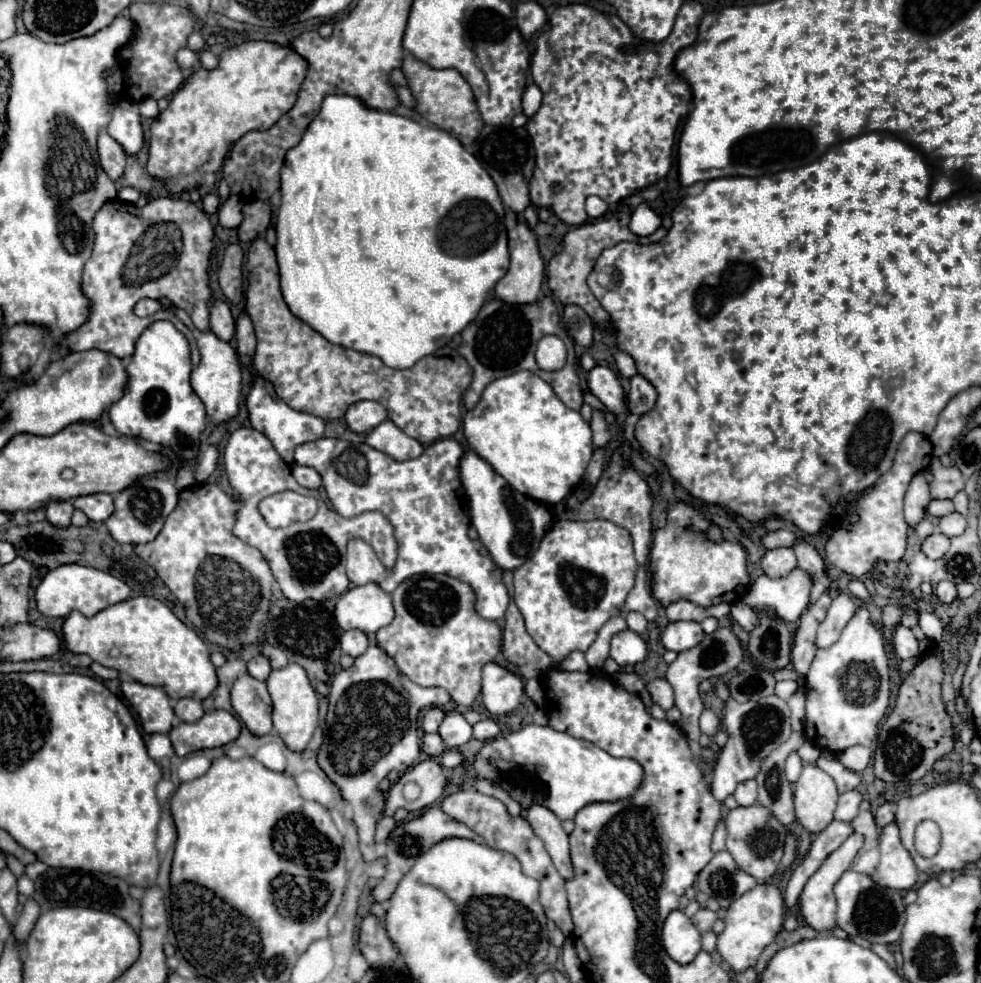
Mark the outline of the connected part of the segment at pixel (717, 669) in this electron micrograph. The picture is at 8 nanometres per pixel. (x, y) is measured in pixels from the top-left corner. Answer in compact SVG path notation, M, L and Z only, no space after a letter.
M718 628L714 634L710 636L704 636L704 640L694 646L692 650L686 650L686 652L680 652L678 658L668 666L666 670L666 680L668 684L672 686L674 690L674 706L682 712L682 724L680 728L686 732L686 738L688 738L688 744L692 748L692 752L696 756L702 756L702 746L698 742L700 738L700 728L698 728L698 718L704 710L704 704L700 700L700 692L698 692L698 686L704 678L718 678L718 676L724 676L726 672L734 670L740 662L742 662L742 646L740 646L740 640L732 634L730 628Z

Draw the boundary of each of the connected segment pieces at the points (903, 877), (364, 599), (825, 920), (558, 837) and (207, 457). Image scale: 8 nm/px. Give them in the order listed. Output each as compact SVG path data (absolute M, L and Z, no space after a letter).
M888 824L882 828L880 836L880 862L876 870L870 874L870 878L880 884L888 886L892 890L910 890L916 884L918 870L908 854L904 850L900 836L898 836L898 826Z
M378 584L350 588L336 602L336 624L342 630L362 630L364 634L378 632L394 620L392 598Z
M852 834L850 838L846 838L842 842L842 846L838 850L834 850L826 862L816 870L814 876L810 876L810 880L806 882L802 894L800 894L800 910L804 914L804 920L808 926L812 926L816 932L820 934L830 934L838 924L836 924L836 898L834 898L834 884L840 880L840 876L850 868L854 856L858 854L858 850L862 848L864 838L862 834Z
M534 804L528 810L528 824L532 826L534 834L544 842L546 852L550 854L560 876L564 880L570 880L574 870L572 870L572 860L570 860L570 850L568 850L568 834L562 830L560 820L544 806Z
M210 444L210 446L202 452L200 462L198 462L198 468L196 468L196 478L198 478L198 482L208 480L208 476L216 470L216 464L218 464L218 446L216 446L216 444Z

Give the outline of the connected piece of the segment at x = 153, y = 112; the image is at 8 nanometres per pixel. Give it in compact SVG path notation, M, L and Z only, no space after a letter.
M144 98L144 100L140 100L140 114L142 114L144 118L156 118L156 116L158 116L156 100L154 100L154 98Z

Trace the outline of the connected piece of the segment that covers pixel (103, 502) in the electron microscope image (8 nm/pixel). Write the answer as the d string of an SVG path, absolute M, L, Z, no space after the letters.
M110 494L78 496L72 500L74 508L82 510L92 522L104 522L114 512L114 498Z

